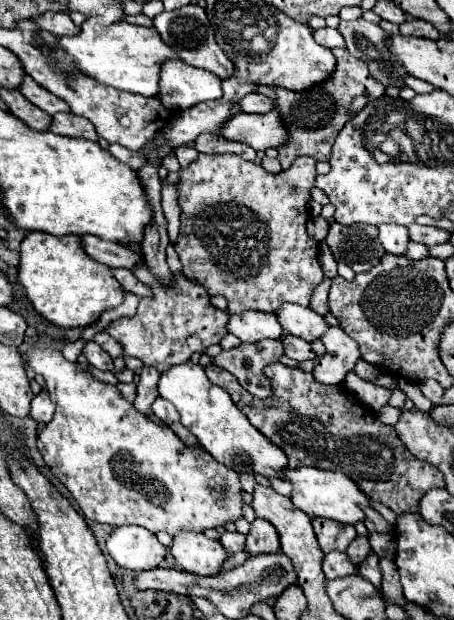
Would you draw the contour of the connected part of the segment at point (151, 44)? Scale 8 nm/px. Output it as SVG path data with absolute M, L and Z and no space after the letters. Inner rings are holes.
M90 16L84 24L80 34L60 38L62 48L70 54L88 76L96 78L98 82L116 86L118 90L136 92L142 96L156 96L158 94L158 80L160 80L160 66L168 60L178 58L176 52L160 38L156 28L134 26L128 22L104 26L98 16Z

